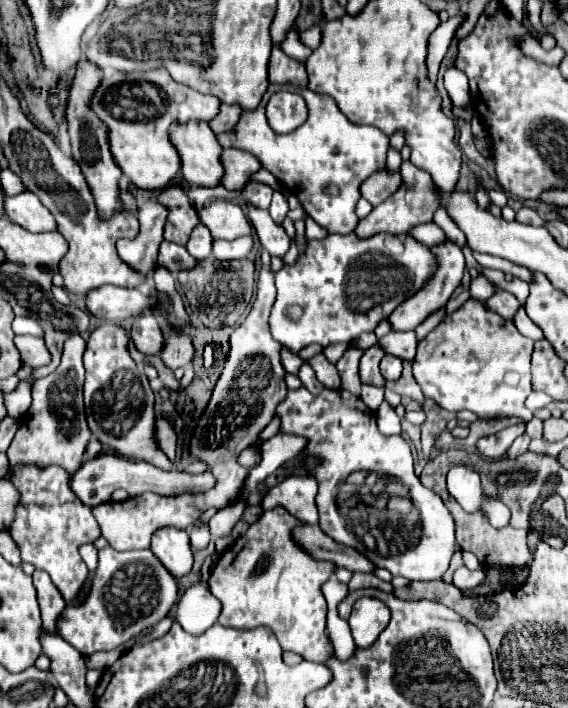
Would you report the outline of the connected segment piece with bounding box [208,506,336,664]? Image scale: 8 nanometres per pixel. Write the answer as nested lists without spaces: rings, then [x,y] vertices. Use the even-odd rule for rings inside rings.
[[[282,506],[262,512],[262,516],[250,524],[248,532],[220,556],[208,578],[208,586],[222,602],[222,614],[218,618],[222,626],[242,630],[266,626],[282,650],[324,664],[334,654],[334,646],[326,632],[326,600],[320,588],[334,576],[336,564],[316,560],[296,544],[292,530],[300,524],[302,522]]]

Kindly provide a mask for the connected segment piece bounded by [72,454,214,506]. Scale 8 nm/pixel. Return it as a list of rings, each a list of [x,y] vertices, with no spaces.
[[[100,454],[98,458],[84,462],[80,472],[72,476],[72,490],[84,504],[88,506],[98,506],[110,500],[112,492],[122,488],[130,496],[140,496],[144,492],[156,492],[156,494],[166,494],[166,496],[176,496],[176,494],[186,494],[186,492],[206,492],[212,488],[214,480],[212,474],[202,472],[202,474],[186,474],[186,472],[166,472],[156,468],[154,464],[148,462],[132,462],[120,454]]]

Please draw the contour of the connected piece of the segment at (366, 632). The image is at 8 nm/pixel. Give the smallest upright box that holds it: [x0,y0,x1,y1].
[348,598,390,648]

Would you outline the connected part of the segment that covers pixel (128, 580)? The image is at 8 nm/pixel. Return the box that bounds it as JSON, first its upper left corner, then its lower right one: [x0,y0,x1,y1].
[58,546,176,656]

